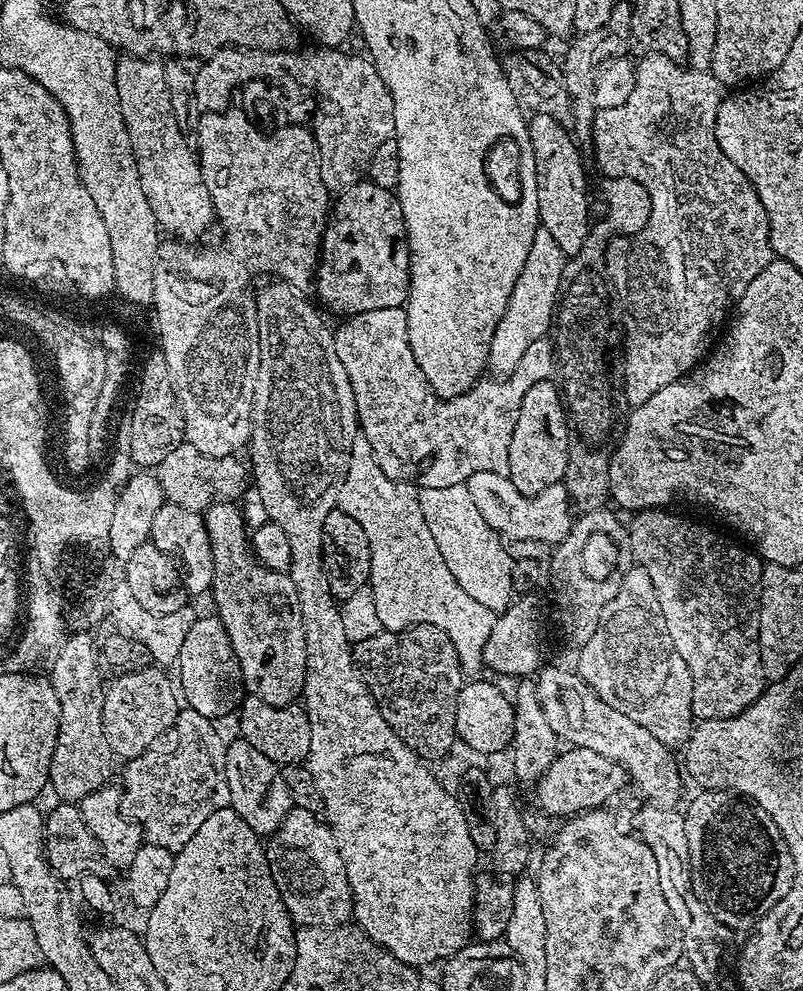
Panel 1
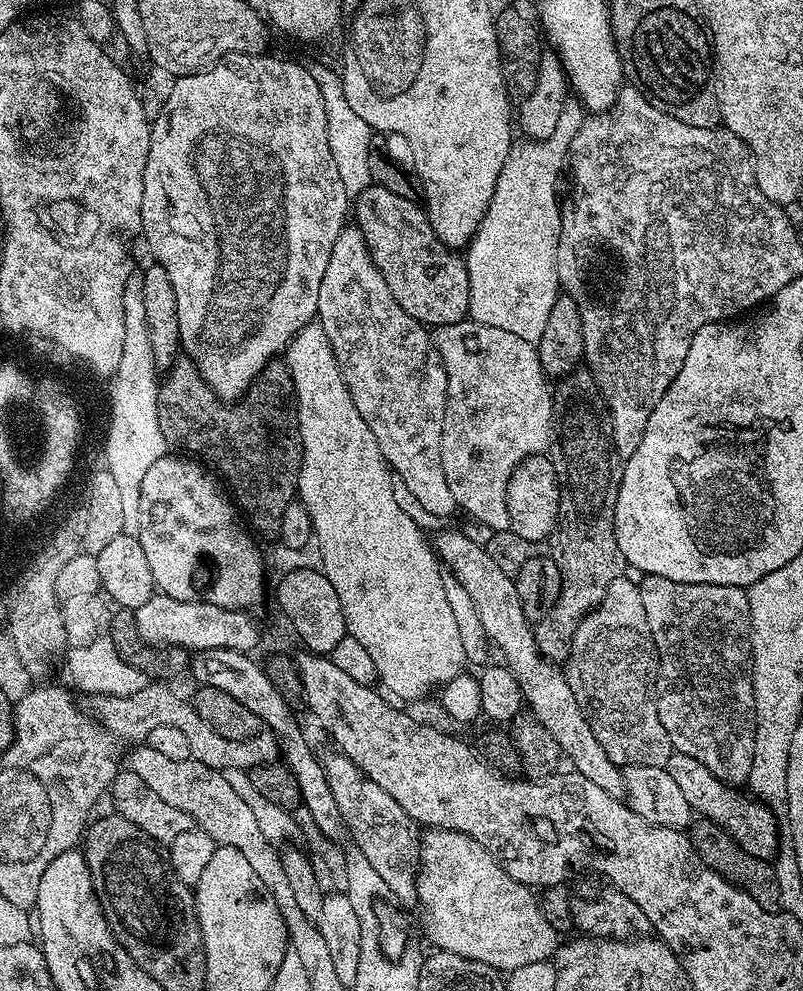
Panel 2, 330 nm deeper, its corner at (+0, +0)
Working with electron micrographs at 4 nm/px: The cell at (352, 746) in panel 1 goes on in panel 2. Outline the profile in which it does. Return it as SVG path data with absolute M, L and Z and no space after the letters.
M429 828L423 833L422 863L418 868L416 899L418 901L418 908L424 911L424 932L436 943L435 947L439 949L439 951L453 952L467 960L477 960L486 966L495 968L496 971L501 974L518 970L518 966L530 966L530 962L552 960L562 943L561 937L554 930L554 926L550 926L546 914L540 909L540 901L534 895L533 889L529 888L526 884L519 884L514 878L510 878L510 874L506 874L504 867L501 866L482 845L478 842L474 842L474 838L470 838L461 832L446 830L445 828Z

